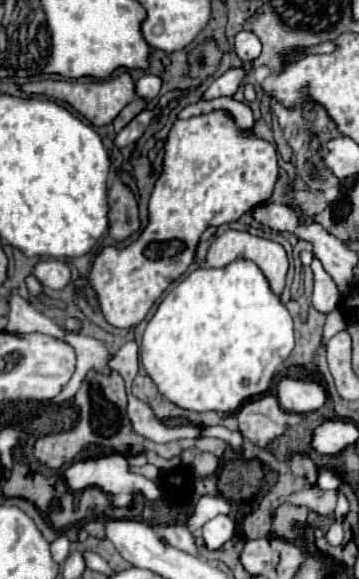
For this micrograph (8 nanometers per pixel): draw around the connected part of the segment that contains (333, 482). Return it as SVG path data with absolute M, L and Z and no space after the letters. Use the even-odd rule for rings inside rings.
M326 470L326 472L322 472L320 476L318 476L318 480L316 480L316 488L320 488L320 490L338 490L340 488L340 480L336 478L336 474L332 472L332 470Z

